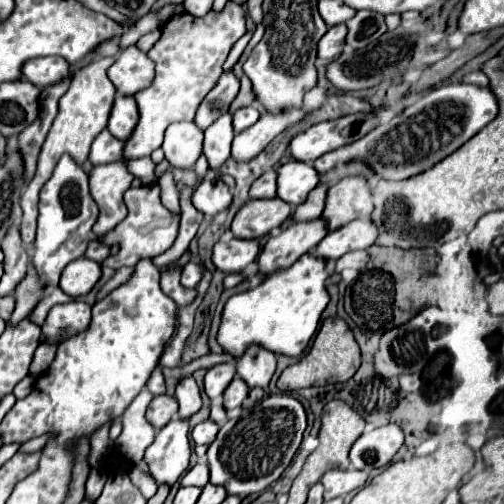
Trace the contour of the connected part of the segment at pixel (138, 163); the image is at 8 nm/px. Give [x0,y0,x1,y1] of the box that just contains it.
[128,157,156,185]

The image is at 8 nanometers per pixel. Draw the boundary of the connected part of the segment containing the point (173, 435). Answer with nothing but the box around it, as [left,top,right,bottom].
[144,417,190,487]

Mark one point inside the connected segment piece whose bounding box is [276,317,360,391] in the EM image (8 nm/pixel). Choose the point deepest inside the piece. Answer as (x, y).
(333, 358)

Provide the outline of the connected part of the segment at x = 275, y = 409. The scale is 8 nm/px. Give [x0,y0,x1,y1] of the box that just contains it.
[208,393,306,497]

